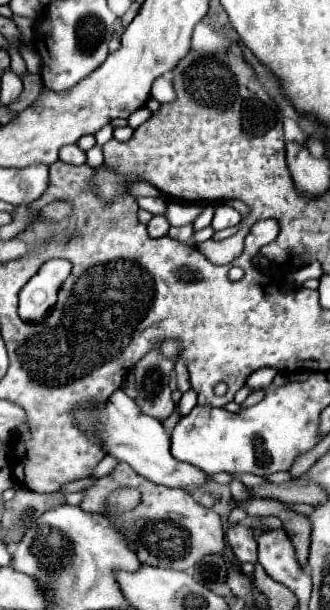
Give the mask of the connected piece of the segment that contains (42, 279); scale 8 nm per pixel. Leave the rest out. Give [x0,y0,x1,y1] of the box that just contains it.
[18,259,72,323]

